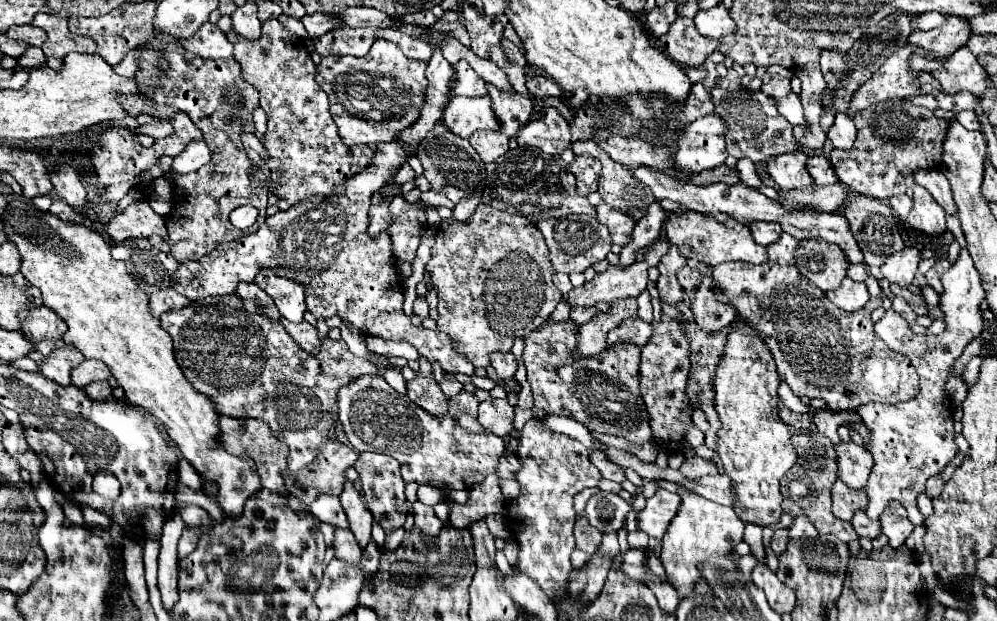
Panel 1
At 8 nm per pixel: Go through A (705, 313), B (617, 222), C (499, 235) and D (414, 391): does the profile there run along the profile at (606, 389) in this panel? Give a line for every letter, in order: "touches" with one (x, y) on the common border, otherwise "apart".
A: apart
B: apart
C: touches (532, 331)
D: apart

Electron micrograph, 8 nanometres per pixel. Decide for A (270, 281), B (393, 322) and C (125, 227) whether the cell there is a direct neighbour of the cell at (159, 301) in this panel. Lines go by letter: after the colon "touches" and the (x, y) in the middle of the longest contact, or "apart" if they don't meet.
A: apart
B: touches (180, 293)
C: apart

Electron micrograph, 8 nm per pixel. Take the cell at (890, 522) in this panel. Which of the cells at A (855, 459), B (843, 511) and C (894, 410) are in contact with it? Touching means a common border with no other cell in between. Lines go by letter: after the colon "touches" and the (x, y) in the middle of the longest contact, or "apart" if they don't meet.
A: apart
B: apart
C: touches (901, 504)

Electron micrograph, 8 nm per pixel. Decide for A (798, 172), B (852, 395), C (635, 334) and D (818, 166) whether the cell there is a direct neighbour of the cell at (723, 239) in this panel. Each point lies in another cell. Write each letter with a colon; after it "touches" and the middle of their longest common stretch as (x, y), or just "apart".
A: apart
B: touches (745, 262)
C: apart
D: apart

